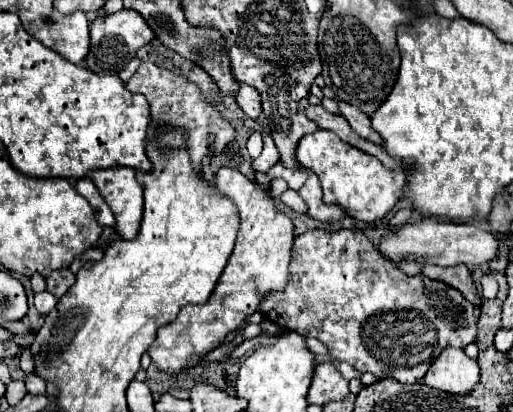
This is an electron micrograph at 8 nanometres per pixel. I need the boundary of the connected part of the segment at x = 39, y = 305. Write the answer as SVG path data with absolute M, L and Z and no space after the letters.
M43 290L43 292L35 294L35 308L39 314L49 314L55 308L55 304L57 304L57 298L51 292Z

